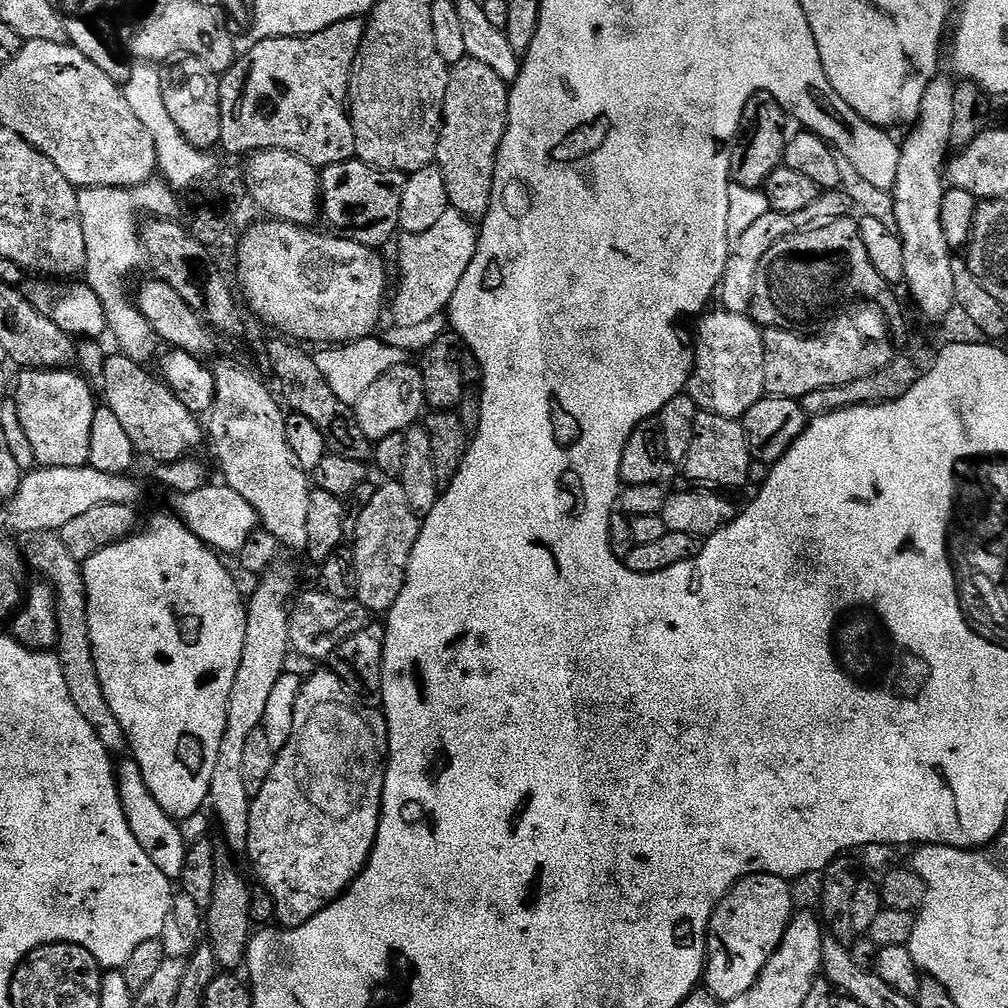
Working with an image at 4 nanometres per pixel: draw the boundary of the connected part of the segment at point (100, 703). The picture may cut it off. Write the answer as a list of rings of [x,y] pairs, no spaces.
[[[33,532],[22,540],[22,555],[29,569],[37,572],[52,587],[56,596],[56,613],[58,614],[58,638],[54,654],[62,666],[62,674],[66,677],[66,687],[70,689],[70,702],[78,706],[78,714],[86,718],[90,730],[98,734],[98,742],[106,746],[109,754],[129,751],[128,739],[118,726],[118,718],[114,718],[114,710],[110,710],[110,702],[106,702],[106,694],[102,694],[102,682],[98,682],[98,666],[94,664],[92,643],[90,642],[90,626],[88,625],[88,595],[81,561],[76,560],[62,546],[62,540],[56,532]]]

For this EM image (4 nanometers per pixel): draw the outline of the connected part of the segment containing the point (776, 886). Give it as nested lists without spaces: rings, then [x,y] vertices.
[[[745,876],[720,899],[708,927],[708,951],[703,983],[717,1000],[727,1002],[746,994],[762,974],[766,962],[778,950],[782,934],[792,921],[792,887],[781,876]]]

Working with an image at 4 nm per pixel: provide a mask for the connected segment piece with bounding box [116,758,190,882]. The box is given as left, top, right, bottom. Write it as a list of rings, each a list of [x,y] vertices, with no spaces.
[[[131,758],[124,759],[118,764],[116,785],[126,814],[126,822],[130,826],[130,834],[138,838],[138,846],[142,846],[146,858],[150,858],[150,862],[154,862],[154,866],[158,866],[162,874],[166,874],[173,882],[179,881],[190,846],[180,833],[179,823],[173,820],[170,814],[166,814],[166,810],[158,806],[154,794],[150,794],[150,786],[146,786],[146,778],[142,778],[138,762]]]

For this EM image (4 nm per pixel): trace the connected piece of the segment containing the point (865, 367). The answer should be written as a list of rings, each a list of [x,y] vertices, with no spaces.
[[[840,324],[833,332],[824,332],[821,336],[800,335],[804,334],[786,328],[770,328],[764,332],[764,391],[767,395],[799,398],[814,390],[837,388],[882,370],[894,355],[893,349],[876,340],[867,340],[852,324]]]

